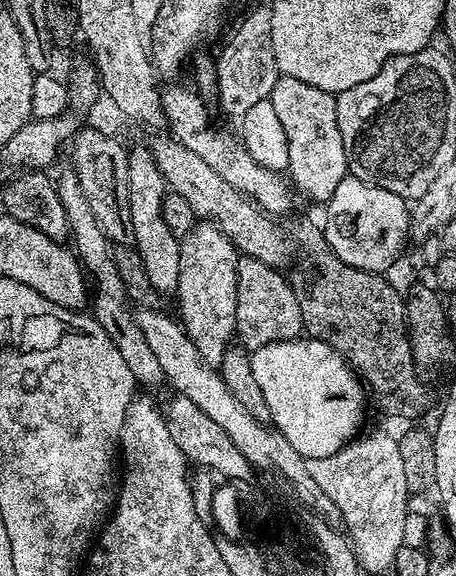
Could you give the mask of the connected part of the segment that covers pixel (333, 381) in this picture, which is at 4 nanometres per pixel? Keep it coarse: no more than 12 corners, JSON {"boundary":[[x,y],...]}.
{"boundary":[[311,337],[251,352],[271,426],[305,459],[357,438],[366,387]]}

